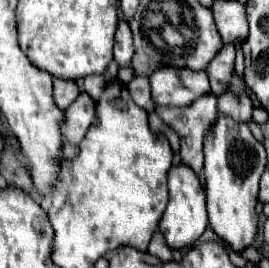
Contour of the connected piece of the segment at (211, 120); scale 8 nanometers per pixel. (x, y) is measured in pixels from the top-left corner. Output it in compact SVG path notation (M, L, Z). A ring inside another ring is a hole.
M208 93L188 107L158 107L158 117L180 135L182 163L196 173L204 167L204 137L216 123L216 97Z

